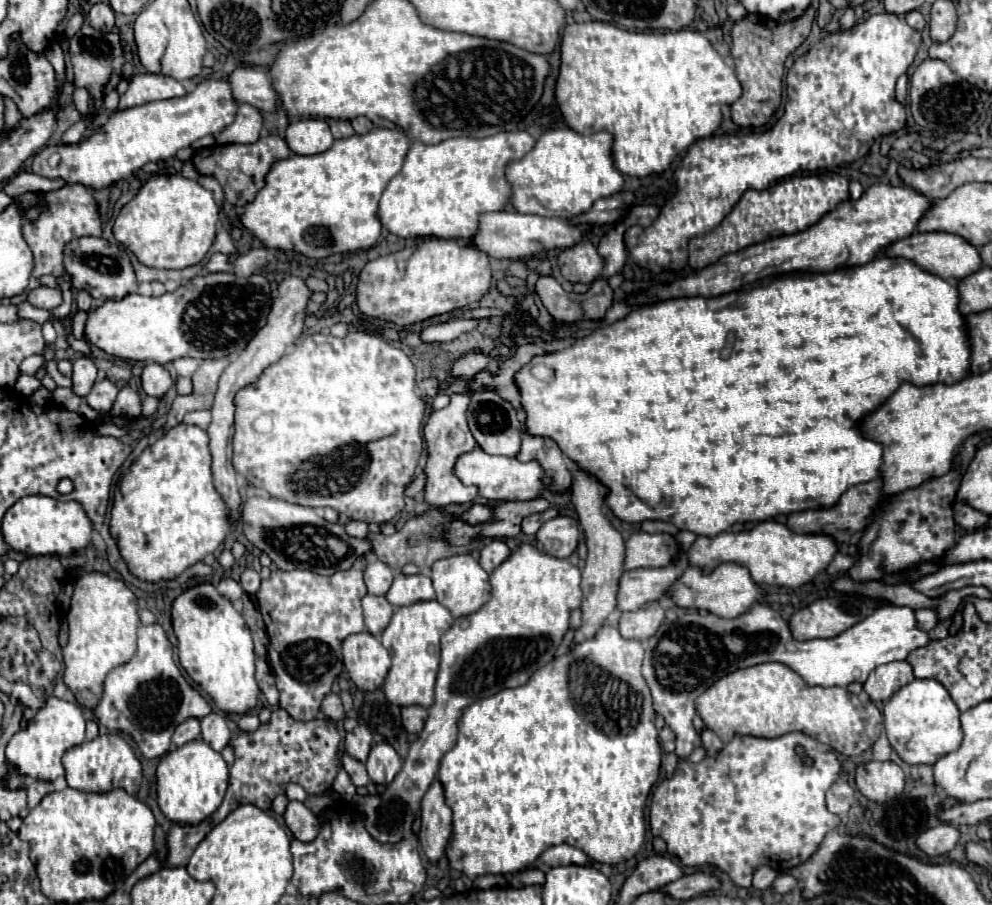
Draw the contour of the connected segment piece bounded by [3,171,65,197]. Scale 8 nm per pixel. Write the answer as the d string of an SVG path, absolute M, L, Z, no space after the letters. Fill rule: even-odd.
M17 173L17 177L9 179L5 185L3 185L3 191L11 197L17 197L17 195L23 195L27 191L53 191L53 189L59 189L63 187L65 183L61 179L57 181L51 181L51 179L45 179L45 177L39 177L35 173Z

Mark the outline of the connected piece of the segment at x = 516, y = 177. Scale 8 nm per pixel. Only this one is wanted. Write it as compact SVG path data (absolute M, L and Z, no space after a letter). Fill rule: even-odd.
M569 127L545 131L523 159L507 163L505 177L511 185L509 203L517 213L563 219L591 209L597 199L609 197L623 187L623 175L613 167L611 145L613 135L605 131L591 135L581 135Z

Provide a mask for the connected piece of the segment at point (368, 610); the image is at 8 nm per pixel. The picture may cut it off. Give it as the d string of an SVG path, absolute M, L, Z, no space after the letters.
M365 595L363 597L363 611L365 611L365 625L371 635L383 633L383 629L389 625L393 615L393 605L385 597L377 595Z

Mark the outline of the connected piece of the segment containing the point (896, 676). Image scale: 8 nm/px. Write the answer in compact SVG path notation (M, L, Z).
M893 661L873 669L867 681L863 683L863 691L869 695L873 703L879 703L887 701L897 689L911 683L913 679L913 669L907 661Z

